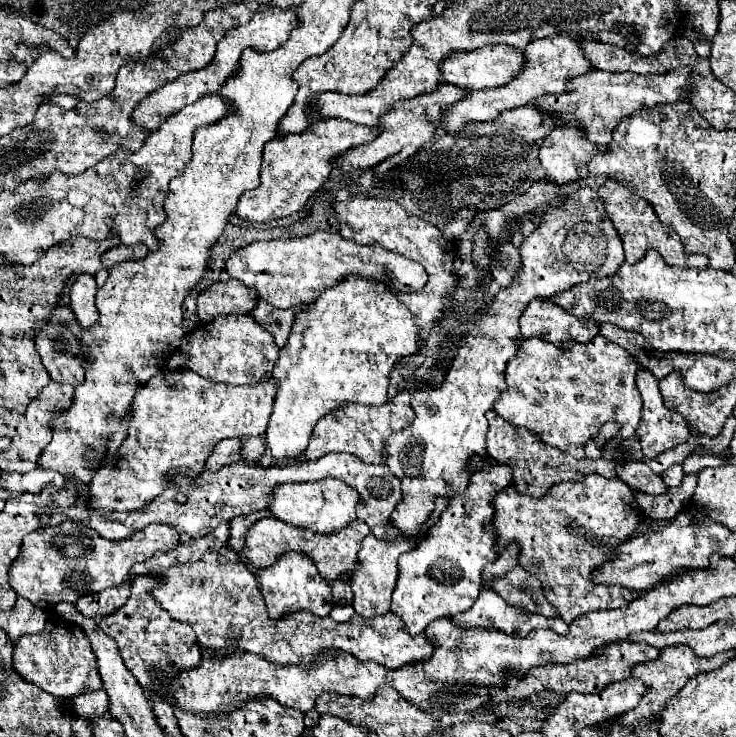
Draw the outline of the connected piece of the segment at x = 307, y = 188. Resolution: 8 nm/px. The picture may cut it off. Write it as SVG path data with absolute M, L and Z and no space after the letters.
M329 117L309 125L309 129L305 129L303 133L271 139L263 149L261 185L241 195L237 203L237 215L247 221L271 221L297 213L305 205L305 201L325 183L325 177L329 177L329 173L333 171L333 159L337 159L351 147L373 141L379 133L379 127L355 125L343 119Z

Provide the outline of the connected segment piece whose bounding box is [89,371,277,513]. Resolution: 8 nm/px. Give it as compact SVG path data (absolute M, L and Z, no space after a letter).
M159 371L153 379L147 381L147 385L143 385L135 393L131 403L129 435L119 447L117 455L109 457L105 467L93 475L89 509L101 513L139 511L157 495L161 495L161 491L169 487L169 483L173 483L173 471L179 471L181 475L201 475L201 471L205 471L207 457L221 439L265 435L267 421L273 409L275 385L277 381L273 377L255 385L231 387L223 383L211 383L193 371Z

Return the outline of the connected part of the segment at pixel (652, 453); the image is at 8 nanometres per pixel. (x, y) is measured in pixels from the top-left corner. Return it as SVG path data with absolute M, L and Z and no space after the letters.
M647 369L637 371L637 389L639 389L641 399L643 399L643 411L641 411L643 415L641 415L641 423L637 427L637 435L641 439L641 449L643 449L645 457L655 459L657 455L685 443L689 437L689 427L679 413L665 409L663 397L659 393L659 381L653 377L651 371L647 371Z

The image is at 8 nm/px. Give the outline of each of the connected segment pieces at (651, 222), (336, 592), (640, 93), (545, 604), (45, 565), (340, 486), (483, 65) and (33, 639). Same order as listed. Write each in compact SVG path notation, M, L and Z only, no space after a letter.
M607 179L603 187L597 189L597 195L603 199L605 211L617 229L623 249L625 249L625 261L627 263L639 263L641 257L645 257L647 249L659 251L659 255L665 259L665 263L679 265L679 267L703 267L709 265L709 259L705 255L685 255L685 245L681 243L677 231L669 229L665 223L657 219L657 213L653 211L653 205L647 199L641 199L629 185L617 181L617 179Z
M343 577L341 581L331 585L335 603L349 603L353 599L353 591L351 591L351 577Z
M677 67L673 71L661 73L661 75L635 75L635 73L605 73L605 71L589 71L585 75L579 75L567 83L567 89L563 95L545 95L535 101L537 107L541 107L545 113L557 115L563 125L567 123L579 123L587 139L597 145L609 145L611 135L617 127L617 123L623 117L633 115L641 109L653 109L657 105L665 103L677 103L687 101L689 93L693 91L691 85L691 69L689 67Z
M515 567L513 571L505 573L503 577L491 577L483 581L483 589L499 591L499 595L507 601L507 605L525 609L529 613L539 613L545 617L559 617L553 611L553 605L545 599L541 581L529 575L523 567Z
M67 521L59 527L49 527L25 535L21 559L17 559L9 571L9 583L15 593L41 609L55 607L61 601L75 603L81 595L121 585L129 579L131 565L144 562L155 554L155 549L147 549L147 537L143 533L139 535L139 532L118 542L95 539L91 541L91 549L81 543L61 545L59 537L73 537L73 523Z
M329 477L315 483L293 483L293 485L275 487L273 503L269 509L277 519L293 527L309 529L309 531L315 531L317 535L331 535L333 531L341 531L357 519L355 507L359 503L361 503L361 497L357 495L357 491L353 491L347 483L341 483L339 479Z
M489 45L481 47L477 51L469 53L453 53L441 63L441 81L453 83L459 87L469 89L487 89L487 87L503 87L509 83L509 79L515 79L521 73L521 67L525 67L525 53L523 49L509 47L509 45Z
M51 619L43 631L35 635L23 635L15 643L13 669L27 683L33 683L39 689L63 699L71 699L87 691L103 689L103 681L97 671L97 661L89 637L75 623L61 619Z

